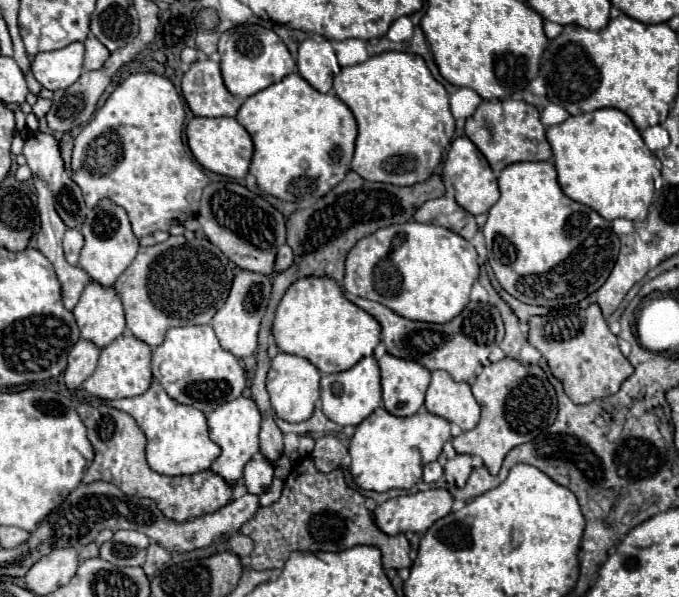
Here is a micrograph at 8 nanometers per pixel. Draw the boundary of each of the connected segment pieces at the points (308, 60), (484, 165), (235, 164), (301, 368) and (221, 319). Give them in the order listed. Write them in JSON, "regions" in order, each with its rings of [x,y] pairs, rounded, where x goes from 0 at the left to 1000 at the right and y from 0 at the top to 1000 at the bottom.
{"regions":[[[[448,67],[439,77],[436,111],[442,127],[468,154],[486,154],[489,134],[501,121],[495,87],[483,67]]],[[[686,228],[672,231],[663,245],[663,251],[660,251],[660,261],[657,261],[657,271],[654,271],[654,281],[651,281],[651,305],[654,308],[657,308],[657,298],[669,312],[669,335],[686,355],[692,355],[698,362],[719,355],[730,342],[730,335],[736,332],[733,305],[730,305],[725,281],[719,278],[719,271],[707,258],[707,251]]],[[[283,198],[274,211],[274,228],[286,265],[303,285],[339,298],[359,298],[365,291],[374,241],[362,214],[353,211],[348,198]]],[[[409,593],[401,603],[401,616],[392,630],[392,653],[398,660],[398,677],[409,700],[421,707],[451,707],[462,690],[465,670],[471,667],[471,623],[451,600]]],[[[356,452],[345,466],[345,476],[342,476],[342,486],[339,486],[339,496],[336,496],[333,509],[312,533],[312,549],[315,549],[315,556],[324,570],[324,580],[330,586],[336,586],[339,593],[345,593],[348,600],[353,600],[353,603],[362,600],[362,596],[377,593],[383,539],[392,526],[392,513],[395,513],[395,503],[398,503],[398,486],[401,486],[401,476],[398,476],[395,462]]]]}

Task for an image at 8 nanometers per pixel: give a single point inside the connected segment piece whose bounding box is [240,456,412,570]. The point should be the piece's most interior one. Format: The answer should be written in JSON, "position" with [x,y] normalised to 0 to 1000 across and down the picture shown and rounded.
{"position":[465,856]}

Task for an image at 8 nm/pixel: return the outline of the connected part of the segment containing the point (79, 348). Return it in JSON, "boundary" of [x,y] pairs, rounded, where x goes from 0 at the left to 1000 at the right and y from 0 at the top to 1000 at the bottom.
{"boundary":[[[118,566],[115,576],[109,576],[100,596],[100,616],[94,623],[94,640],[103,653],[115,653],[121,640],[138,626],[144,596],[147,596],[147,586],[138,583],[138,576],[133,576],[130,570]]]}

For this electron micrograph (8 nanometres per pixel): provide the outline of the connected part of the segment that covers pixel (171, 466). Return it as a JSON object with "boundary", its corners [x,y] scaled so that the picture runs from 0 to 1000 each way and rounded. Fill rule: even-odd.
{"boundary":[[[224,640],[218,657],[206,663],[177,667],[159,677],[189,690],[203,707],[203,714],[215,727],[218,781],[233,794],[244,794],[244,797],[289,794],[289,791],[306,787],[309,777],[324,764],[324,747],[306,734],[303,697],[283,680],[250,670],[233,640]]]}

